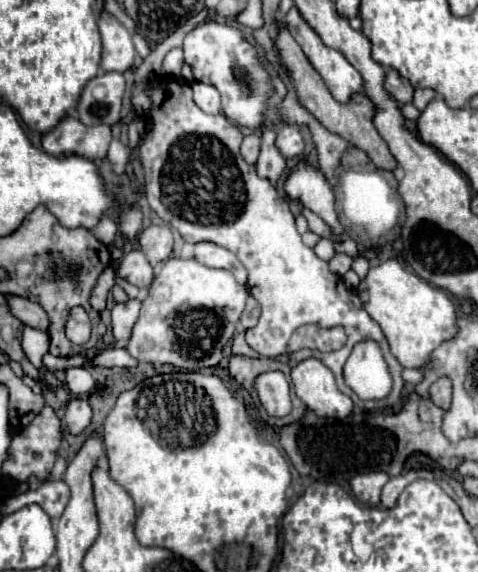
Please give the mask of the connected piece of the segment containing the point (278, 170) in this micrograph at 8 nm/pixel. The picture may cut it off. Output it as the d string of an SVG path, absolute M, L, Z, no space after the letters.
M262 128L262 150L260 150L260 158L256 162L258 176L268 178L272 184L282 180L288 174L286 158L274 148L274 140L276 140L276 132Z

